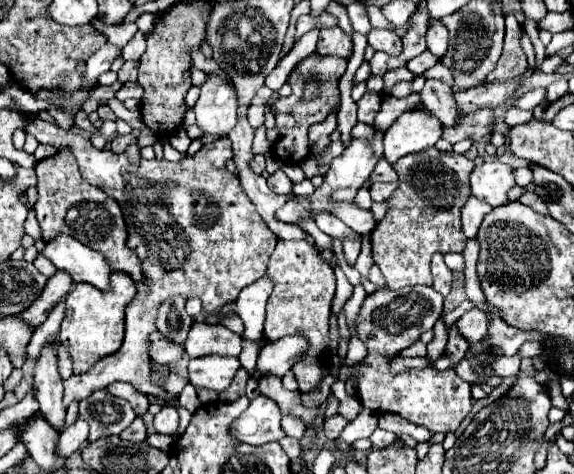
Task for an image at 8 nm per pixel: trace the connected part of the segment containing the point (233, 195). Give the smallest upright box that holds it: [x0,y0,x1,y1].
[17,110,277,404]

